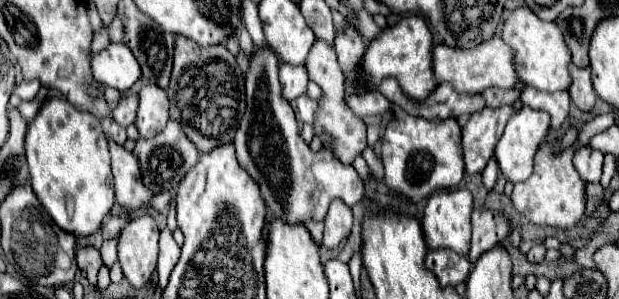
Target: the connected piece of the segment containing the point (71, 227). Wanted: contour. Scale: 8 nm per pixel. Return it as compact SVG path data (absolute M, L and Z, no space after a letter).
M51 97L29 123L25 149L33 191L51 219L75 237L89 237L99 231L115 201L101 121L89 111L75 109L65 97Z

